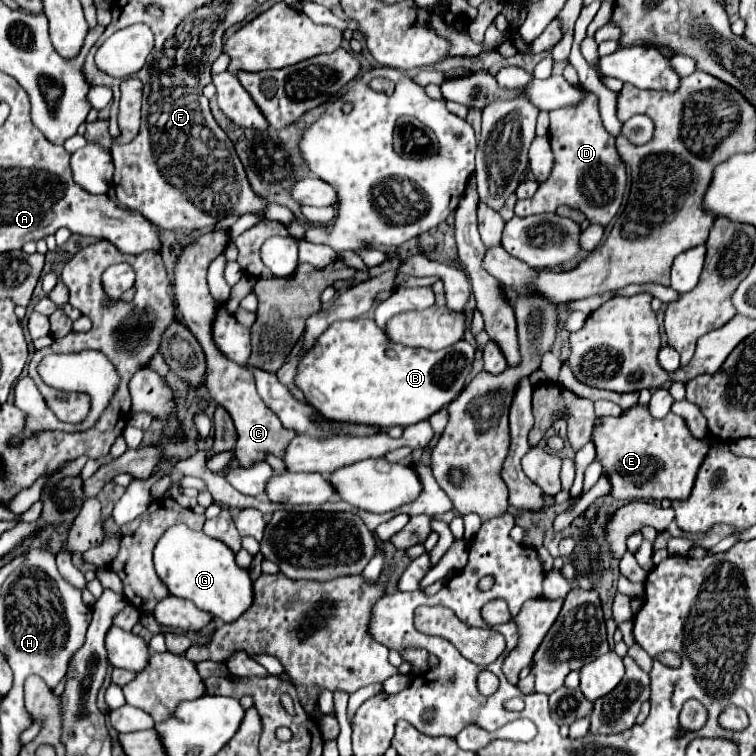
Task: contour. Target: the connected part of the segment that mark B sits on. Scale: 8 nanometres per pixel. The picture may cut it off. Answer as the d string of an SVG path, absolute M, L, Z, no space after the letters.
M364 316L346 322L334 322L314 344L314 348L298 364L298 388L308 402L330 420L352 424L374 424L380 428L412 426L428 420L438 410L446 408L464 388L466 378L476 358L474 346L466 340L442 350L414 350L392 342L384 330L378 330L374 318Z

